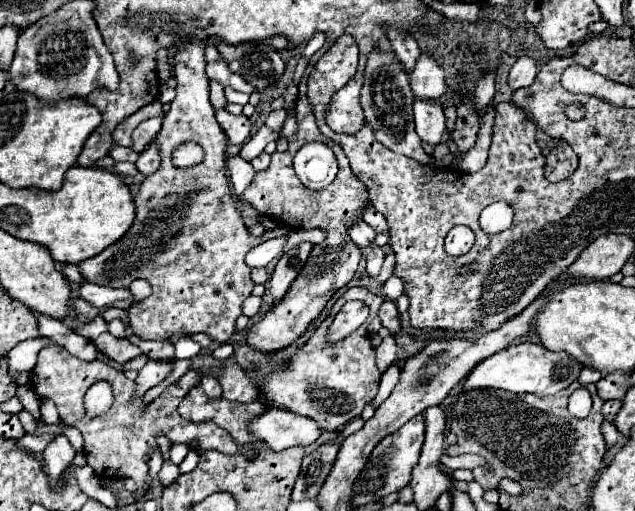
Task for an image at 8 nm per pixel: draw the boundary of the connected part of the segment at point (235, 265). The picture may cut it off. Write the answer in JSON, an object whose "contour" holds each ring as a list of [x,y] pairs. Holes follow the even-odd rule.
{"contour":[[[188,39],[176,47],[176,53],[172,57],[174,67],[174,79],[176,79],[176,97],[170,105],[170,111],[164,117],[162,129],[154,137],[154,141],[160,147],[162,165],[156,173],[148,175],[144,183],[140,185],[140,191],[134,197],[136,203],[136,219],[130,227],[130,231],[118,239],[118,243],[106,247],[106,251],[98,253],[94,259],[86,259],[86,263],[80,263],[80,273],[86,281],[98,283],[98,285],[112,285],[112,287],[128,287],[132,279],[144,277],[152,285],[152,295],[138,305],[128,309],[130,325],[136,337],[150,339],[150,341],[168,341],[172,335],[178,333],[206,333],[214,341],[226,343],[230,335],[234,333],[236,319],[242,315],[242,301],[252,293],[254,281],[250,279],[250,267],[246,267],[246,251],[252,247],[264,243],[266,239],[280,237],[288,233],[284,225],[278,225],[274,231],[268,231],[268,235],[252,237],[242,221],[240,211],[236,209],[236,203],[232,199],[230,183],[228,183],[228,169],[226,169],[226,147],[228,137],[218,125],[214,117],[214,107],[208,99],[208,77],[204,75],[206,59],[204,59],[204,47],[206,39]],[[192,141],[198,143],[204,149],[204,159],[198,165],[180,169],[172,163],[172,155],[178,145]]]}

